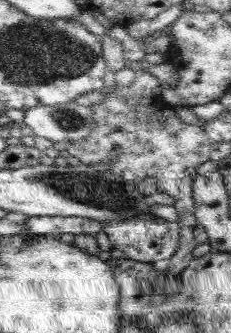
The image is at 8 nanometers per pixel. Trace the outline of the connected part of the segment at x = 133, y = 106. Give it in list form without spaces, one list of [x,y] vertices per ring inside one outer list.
[[[136,69],[134,81],[129,86],[105,84],[100,89],[105,99],[90,106],[97,129],[80,141],[67,143],[66,150],[86,165],[110,162],[110,172],[134,182],[138,192],[145,196],[164,192],[174,198],[174,206],[178,212],[176,223],[180,226],[180,245],[165,265],[169,277],[178,277],[193,261],[192,251],[198,244],[192,234],[197,221],[192,199],[193,180],[190,175],[196,172],[199,165],[210,160],[211,141],[203,127],[182,123],[175,114],[176,109],[168,106],[160,95],[154,93],[158,85],[156,76],[146,69]]]

